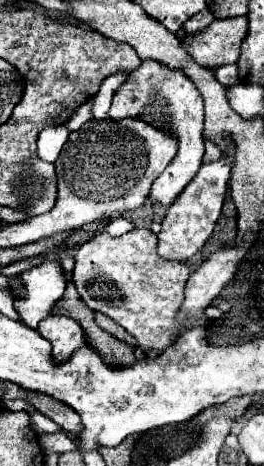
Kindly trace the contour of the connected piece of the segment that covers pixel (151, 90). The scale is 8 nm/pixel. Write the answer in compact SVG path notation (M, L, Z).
M144 59L138 69L134 69L128 79L120 85L120 89L114 93L112 107L108 111L112 119L132 117L140 119L160 131L168 131L178 141L178 153L172 159L172 163L160 173L156 183L152 185L150 197L162 205L170 205L182 189L192 181L192 177L198 173L202 165L204 155L204 105L202 95L186 79L186 75L178 69L170 69L162 65L156 59Z

